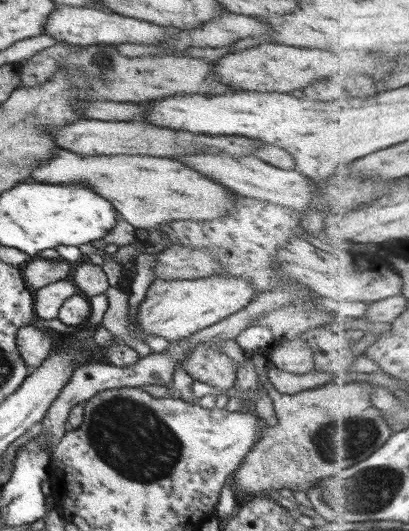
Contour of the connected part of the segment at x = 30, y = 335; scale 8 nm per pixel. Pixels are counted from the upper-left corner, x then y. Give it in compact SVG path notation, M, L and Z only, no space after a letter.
M32 325L18 330L16 345L27 365L38 367L50 354L52 335Z

